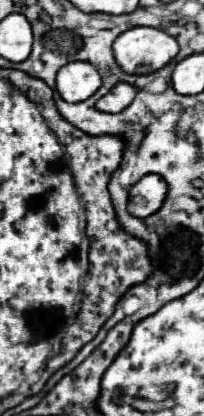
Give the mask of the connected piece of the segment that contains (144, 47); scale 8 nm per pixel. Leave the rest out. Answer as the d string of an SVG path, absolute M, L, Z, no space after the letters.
M131 27L113 43L117 65L135 75L155 73L179 53L175 37L155 27Z

